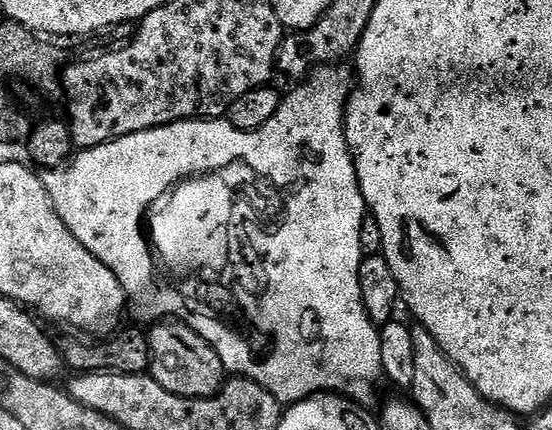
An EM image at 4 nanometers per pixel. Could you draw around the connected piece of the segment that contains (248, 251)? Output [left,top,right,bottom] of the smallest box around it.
[41,66,383,406]

